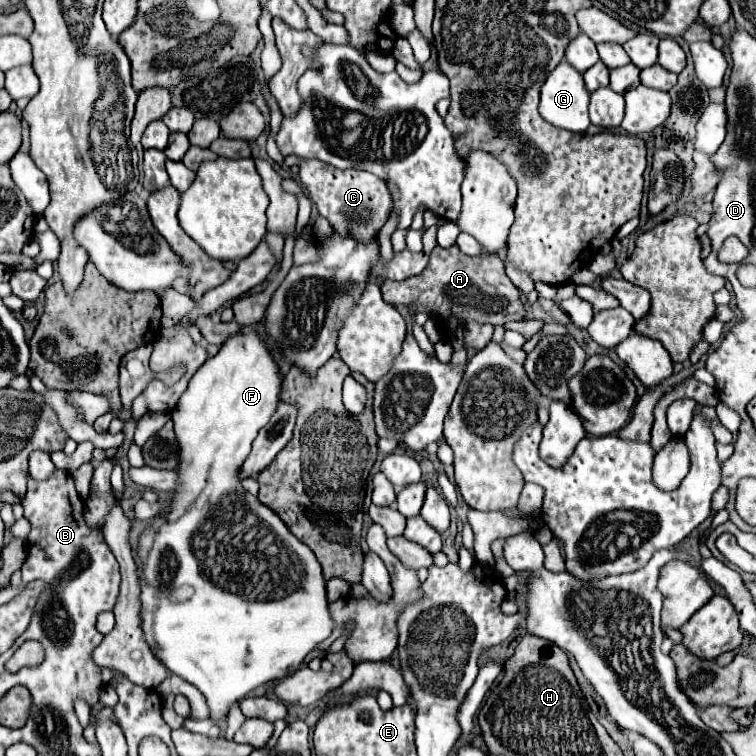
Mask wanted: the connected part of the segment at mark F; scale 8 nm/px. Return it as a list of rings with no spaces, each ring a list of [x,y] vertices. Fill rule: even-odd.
[[[243,329],[239,335],[231,337],[227,343],[223,343],[223,347],[219,349],[219,353],[211,359],[205,361],[205,365],[193,375],[193,379],[189,381],[189,387],[185,389],[185,393],[181,395],[175,411],[171,411],[171,419],[175,423],[173,431],[179,443],[179,467],[177,467],[177,483],[179,487],[175,487],[173,497],[171,497],[171,505],[165,511],[165,525],[161,525],[155,533],[155,541],[153,547],[149,551],[147,563],[143,565],[141,571],[141,629],[143,629],[143,637],[149,643],[153,655],[159,659],[159,663],[163,663],[171,673],[179,675],[181,679],[185,679],[187,683],[195,685],[207,699],[207,705],[211,709],[211,719],[221,727],[223,725],[223,717],[229,713],[231,705],[243,697],[249,695],[249,691],[269,683],[269,681],[279,681],[283,677],[287,677],[287,671],[295,671],[301,667],[305,655],[309,651],[313,651],[321,641],[325,641],[335,623],[331,621],[331,615],[327,611],[327,595],[325,595],[325,579],[321,575],[321,567],[317,557],[311,553],[309,547],[305,547],[305,543],[301,543],[289,529],[287,525],[269,509],[265,507],[255,495],[247,493],[239,481],[239,471],[243,461],[247,459],[249,451],[251,451],[251,443],[257,437],[259,429],[265,427],[271,419],[271,415],[275,413],[277,401],[279,401],[279,393],[281,393],[281,375],[279,375],[279,367],[273,361],[271,353],[267,351],[267,347],[263,345],[263,341],[251,331],[251,329]],[[163,571],[167,571],[169,581],[163,579]],[[181,587],[191,587],[191,595],[187,599],[179,599],[177,589]]]

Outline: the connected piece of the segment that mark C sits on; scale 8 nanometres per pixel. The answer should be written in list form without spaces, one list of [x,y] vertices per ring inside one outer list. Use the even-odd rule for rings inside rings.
[[[301,159],[299,169],[301,169],[299,171],[301,185],[307,189],[311,201],[317,205],[319,215],[325,217],[333,229],[363,241],[371,241],[379,233],[391,211],[387,185],[379,177],[367,171],[355,171],[355,169],[343,171],[319,159]]]

